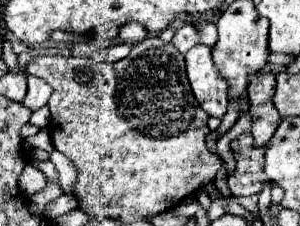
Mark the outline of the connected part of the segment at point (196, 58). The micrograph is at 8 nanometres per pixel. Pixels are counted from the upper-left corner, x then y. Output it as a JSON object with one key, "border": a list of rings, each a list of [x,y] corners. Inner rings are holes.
{"border":[[[192,46],[186,54],[186,74],[200,108],[214,118],[222,118],[229,104],[228,87],[218,82],[218,72],[214,70],[208,46]]]}

